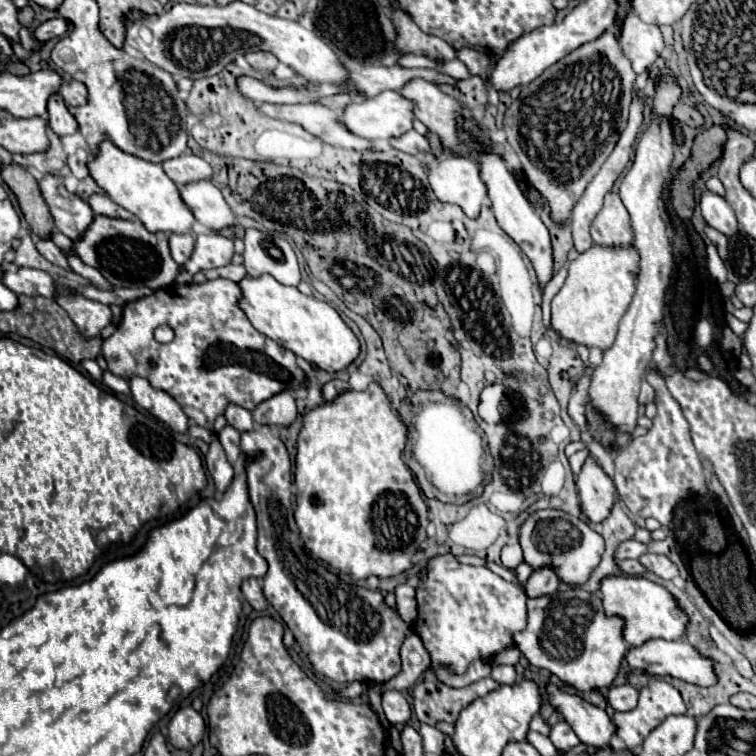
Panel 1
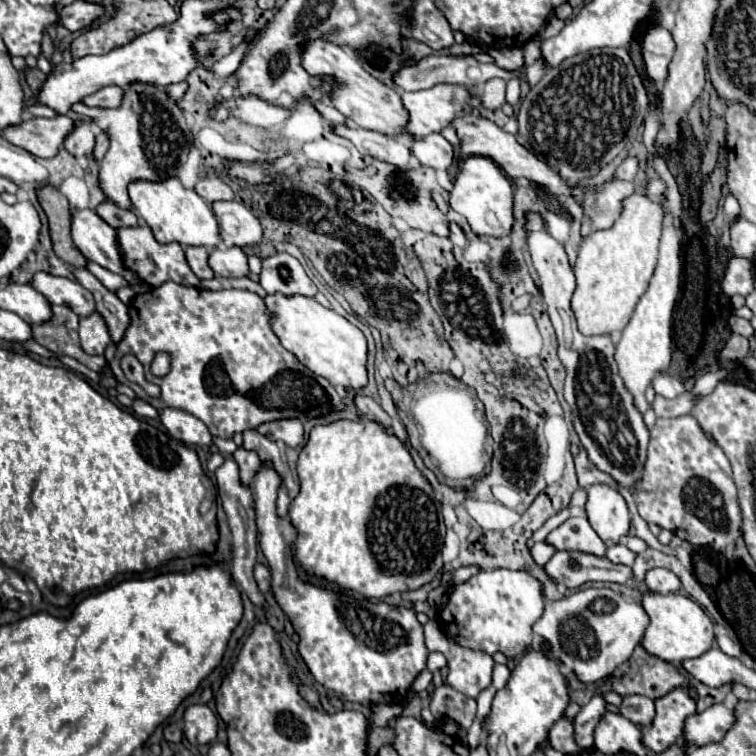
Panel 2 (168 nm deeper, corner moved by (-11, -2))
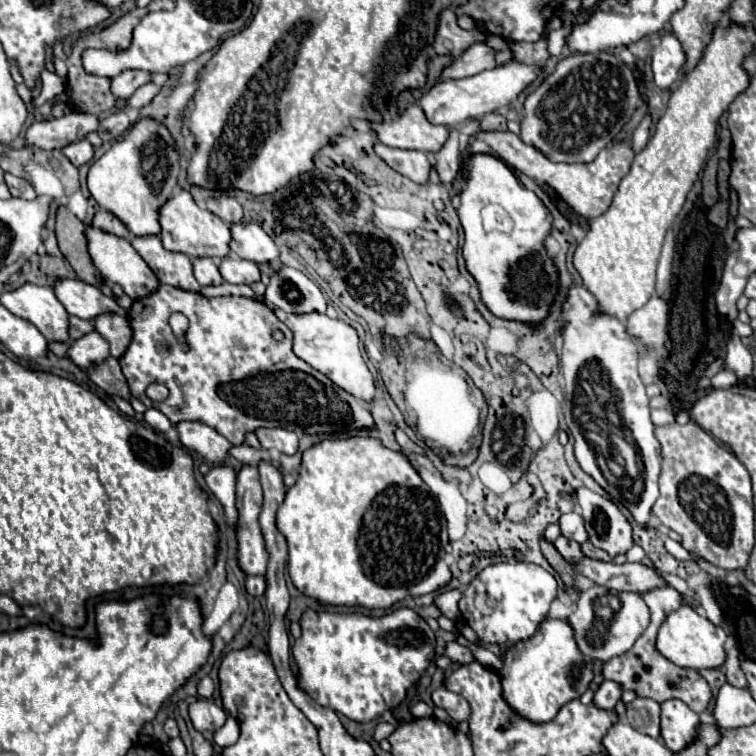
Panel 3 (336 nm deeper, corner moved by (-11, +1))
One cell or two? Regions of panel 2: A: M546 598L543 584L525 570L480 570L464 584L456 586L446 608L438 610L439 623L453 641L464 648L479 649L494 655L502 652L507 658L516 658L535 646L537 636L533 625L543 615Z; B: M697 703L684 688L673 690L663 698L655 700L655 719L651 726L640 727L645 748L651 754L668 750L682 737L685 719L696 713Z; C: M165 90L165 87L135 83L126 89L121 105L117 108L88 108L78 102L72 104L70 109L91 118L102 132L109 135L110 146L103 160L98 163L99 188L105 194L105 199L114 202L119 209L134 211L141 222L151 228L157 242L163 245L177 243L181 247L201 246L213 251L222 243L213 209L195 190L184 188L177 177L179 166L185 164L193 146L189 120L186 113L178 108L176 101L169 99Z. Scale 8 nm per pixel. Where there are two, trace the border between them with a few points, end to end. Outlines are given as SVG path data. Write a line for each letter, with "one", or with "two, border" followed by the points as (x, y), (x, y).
A: one
B: one
C: two, border (176, 177), (171, 176), (160, 181), (134, 181), (127, 188), (127, 193), (134, 210)

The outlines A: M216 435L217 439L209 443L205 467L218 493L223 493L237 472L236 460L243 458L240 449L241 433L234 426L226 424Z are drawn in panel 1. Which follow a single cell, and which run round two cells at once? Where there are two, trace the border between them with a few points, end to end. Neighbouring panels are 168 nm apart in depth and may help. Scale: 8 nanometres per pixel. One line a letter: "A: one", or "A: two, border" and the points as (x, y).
A: two, border (218, 438), (227, 460), (234, 466)

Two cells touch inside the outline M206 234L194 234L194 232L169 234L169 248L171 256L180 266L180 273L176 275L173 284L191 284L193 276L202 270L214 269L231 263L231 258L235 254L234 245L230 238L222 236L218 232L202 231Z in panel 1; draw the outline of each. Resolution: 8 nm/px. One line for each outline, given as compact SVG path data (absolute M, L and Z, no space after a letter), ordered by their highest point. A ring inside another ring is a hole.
M202 231L206 234L196 234L195 245L189 260L180 267L173 284L191 284L193 276L202 270L214 269L231 263L235 254L230 238L218 232Z
M194 232L172 233L169 234L169 248L171 256L181 267L189 260L195 245L196 234Z

